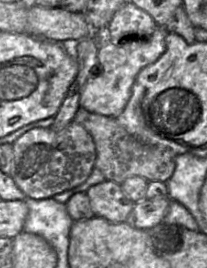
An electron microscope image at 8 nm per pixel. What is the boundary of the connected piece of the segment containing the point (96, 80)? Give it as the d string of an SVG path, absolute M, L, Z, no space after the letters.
M158 26L149 39L135 40L130 43L124 42L114 45L111 41L100 45L97 63L90 72L79 105L85 110L104 116L117 118L128 103L132 86L140 70L155 62L165 51L165 38L168 31L164 26Z

